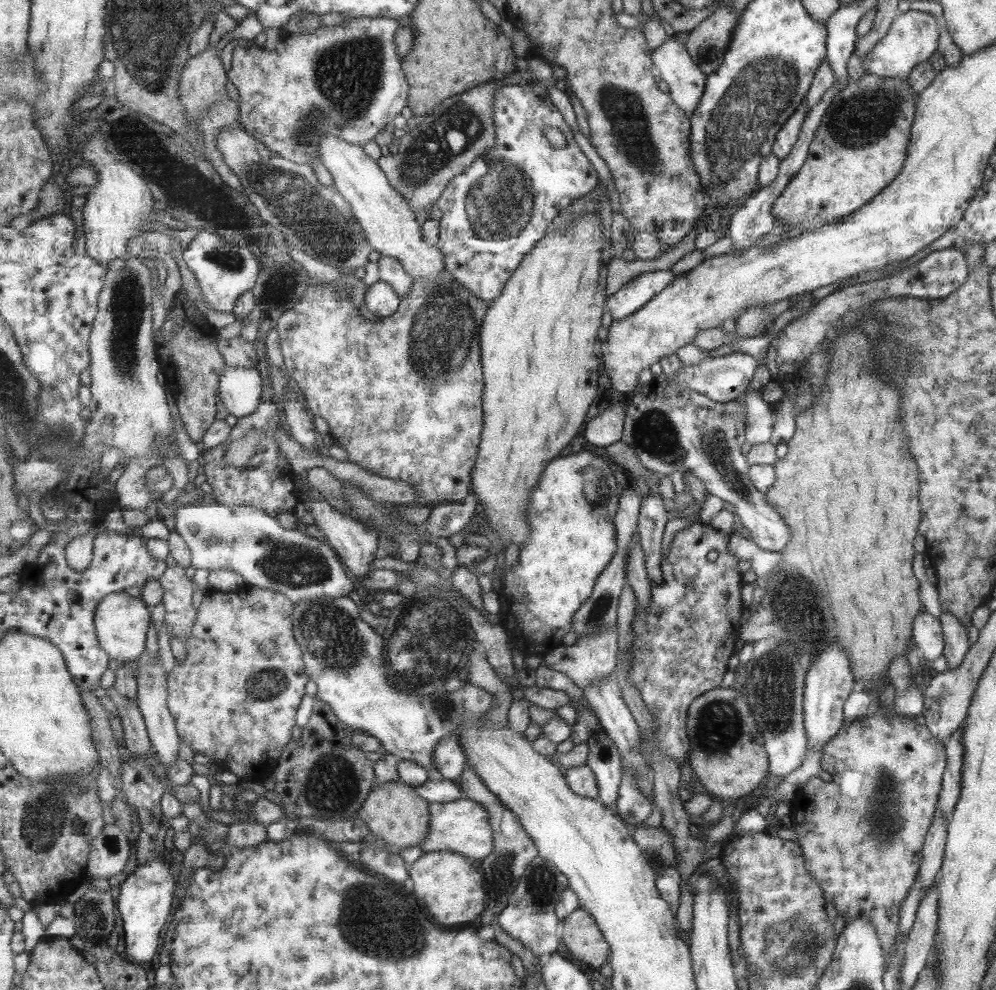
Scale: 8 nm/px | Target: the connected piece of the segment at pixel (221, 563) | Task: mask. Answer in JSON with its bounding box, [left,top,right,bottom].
[175,502,358,603]

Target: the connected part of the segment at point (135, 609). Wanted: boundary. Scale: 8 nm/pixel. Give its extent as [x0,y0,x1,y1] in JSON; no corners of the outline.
[96,591,151,663]

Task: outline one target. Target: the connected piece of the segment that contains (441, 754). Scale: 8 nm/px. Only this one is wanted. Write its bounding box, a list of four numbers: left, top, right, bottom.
[434,734,469,782]

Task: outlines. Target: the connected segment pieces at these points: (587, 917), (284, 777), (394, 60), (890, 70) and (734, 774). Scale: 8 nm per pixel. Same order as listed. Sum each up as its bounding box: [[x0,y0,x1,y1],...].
[[561,910,610,969],[273,698,377,822],[228,17,410,163],[861,9,940,80],[685,687,768,804]]

